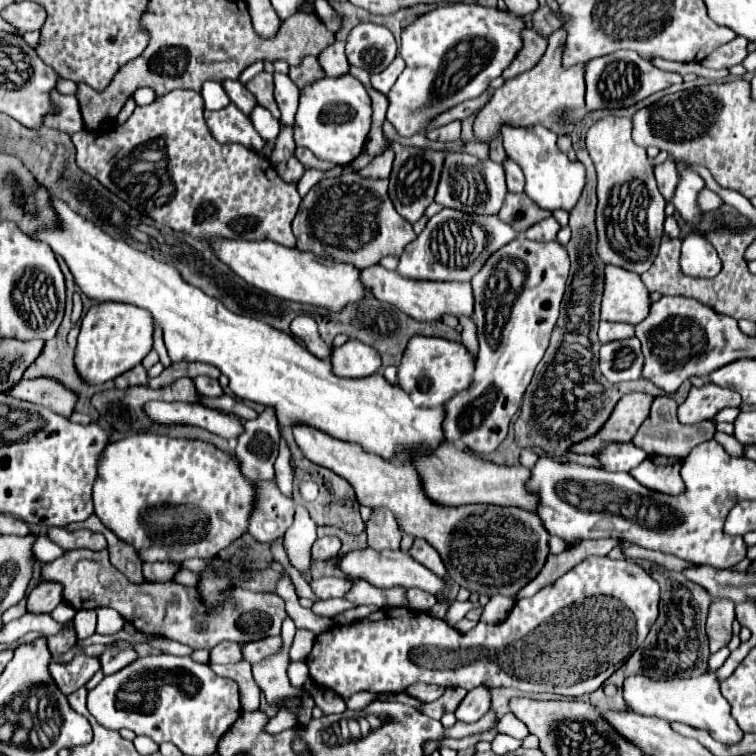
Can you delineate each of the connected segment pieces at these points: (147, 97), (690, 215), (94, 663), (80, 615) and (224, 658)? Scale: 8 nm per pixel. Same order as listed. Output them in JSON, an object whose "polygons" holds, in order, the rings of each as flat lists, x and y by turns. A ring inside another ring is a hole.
{"polygons":[[[140,88,134,92,133,98,137,106,145,106,156,99,156,94,150,88]],[[680,161,676,164,680,176,680,183,678,183,676,193,672,197,672,203,674,203,676,211,686,221,690,221,694,225,698,221,700,213,702,213,700,207,698,207,698,203,696,203,696,195,704,187,704,181,702,181,702,177,698,173,694,173,694,171,688,168,686,162]],[[78,653,70,663,62,663,62,661,50,663,52,679,56,679,56,685,60,687,60,691,64,691,64,695,70,695,78,687,86,685,98,669,100,669,98,659,86,657,82,653]],[[80,609,76,611,74,615,74,629,76,629,76,635,80,639,86,639,94,633,96,629,96,611,94,609]],[[222,641,210,649,210,663,234,663,236,659,242,659,240,643]]]}

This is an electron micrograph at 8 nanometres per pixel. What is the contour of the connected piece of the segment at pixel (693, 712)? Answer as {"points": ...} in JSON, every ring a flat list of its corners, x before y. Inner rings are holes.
{"points":[[706,673,696,679,678,679,672,683,654,681,644,675,632,675,624,681,624,699,628,707,640,715,658,717,664,721,678,721,684,725,704,729,724,745,736,745,744,737,744,731,740,731,738,723,730,715,728,701,722,697,718,689,718,681,712,673]]}

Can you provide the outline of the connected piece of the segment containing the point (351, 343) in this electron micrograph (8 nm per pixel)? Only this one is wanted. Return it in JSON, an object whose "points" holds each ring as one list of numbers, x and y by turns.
{"points":[[348,339,342,347,332,347,330,363,336,375,354,377,354,379,372,375,380,369,380,357,376,349,356,339]]}

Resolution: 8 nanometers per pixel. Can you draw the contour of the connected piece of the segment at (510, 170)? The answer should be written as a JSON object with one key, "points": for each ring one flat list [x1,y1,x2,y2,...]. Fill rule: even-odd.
{"points":[[506,159,504,161,504,169,506,169,508,191,510,193,522,193,522,189,524,189,524,175,522,175,520,167,512,159]]}

